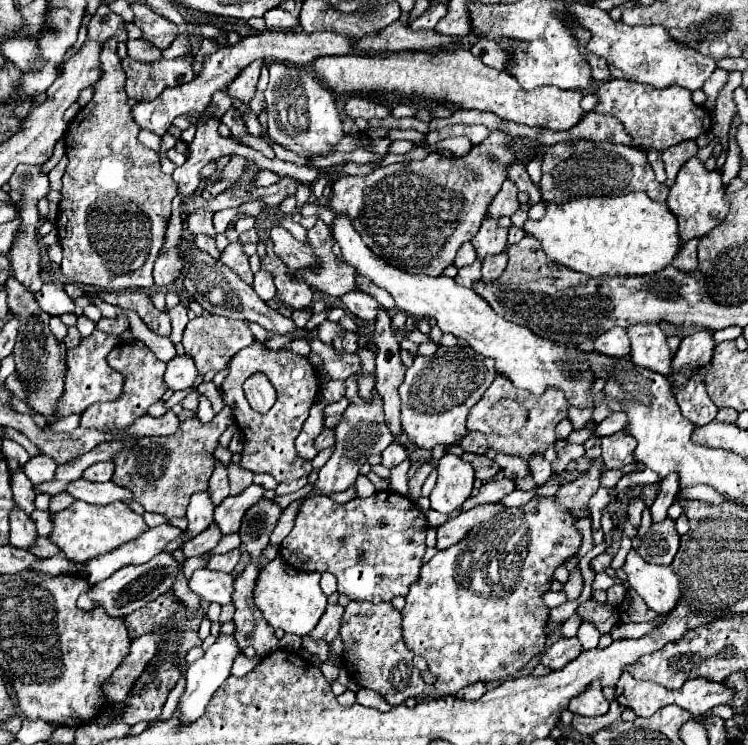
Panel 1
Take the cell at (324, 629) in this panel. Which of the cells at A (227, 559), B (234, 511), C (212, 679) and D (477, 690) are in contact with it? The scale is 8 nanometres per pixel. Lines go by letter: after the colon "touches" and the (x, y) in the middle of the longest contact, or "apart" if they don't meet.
A: apart
B: apart
C: apart
D: apart

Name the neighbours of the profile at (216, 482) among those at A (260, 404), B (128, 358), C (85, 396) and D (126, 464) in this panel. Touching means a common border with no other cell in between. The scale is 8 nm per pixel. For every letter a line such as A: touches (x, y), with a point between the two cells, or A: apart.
A: apart
B: apart
C: apart
D: touches (210, 474)

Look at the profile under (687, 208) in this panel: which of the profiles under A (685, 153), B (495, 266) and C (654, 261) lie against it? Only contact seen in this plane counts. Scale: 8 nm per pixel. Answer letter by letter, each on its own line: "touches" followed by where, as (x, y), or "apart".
A: touches (682, 166)
B: apart
C: touches (677, 221)

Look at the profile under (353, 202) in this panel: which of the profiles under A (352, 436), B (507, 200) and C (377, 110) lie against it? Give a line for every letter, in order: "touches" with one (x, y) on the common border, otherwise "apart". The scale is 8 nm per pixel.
A: apart
B: touches (496, 194)
C: apart

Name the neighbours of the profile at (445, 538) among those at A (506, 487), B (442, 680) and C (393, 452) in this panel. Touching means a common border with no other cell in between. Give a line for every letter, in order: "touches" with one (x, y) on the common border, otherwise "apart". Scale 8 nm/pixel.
A: touches (481, 503)
B: touches (472, 528)
C: apart

